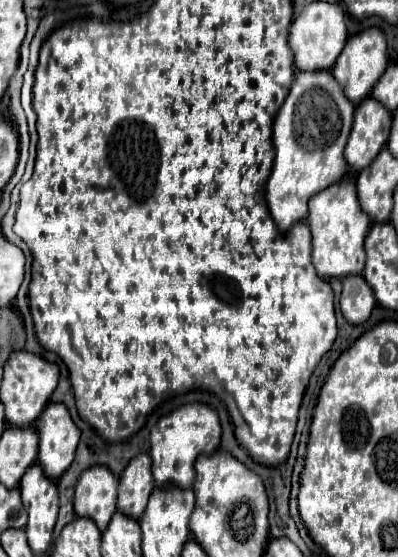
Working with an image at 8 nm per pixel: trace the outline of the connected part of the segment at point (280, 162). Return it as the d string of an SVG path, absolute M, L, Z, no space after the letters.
M297 71L291 93L287 95L283 107L279 109L273 125L273 145L275 145L275 161L271 169L271 177L267 181L267 205L271 209L271 217L275 225L287 231L295 221L307 217L307 201L315 193L327 189L335 181L339 181L347 171L347 161L343 155L351 121L353 121L355 105L345 97L341 85L331 77L331 71Z

